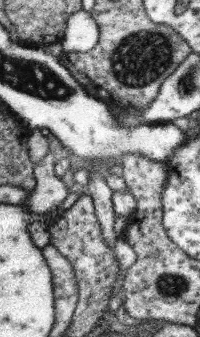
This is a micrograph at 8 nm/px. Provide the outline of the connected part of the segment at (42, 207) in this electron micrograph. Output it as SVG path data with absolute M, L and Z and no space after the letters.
M49 151L49 154L43 160L33 164L33 168L37 171L37 187L31 197L20 205L25 206L32 212L44 214L57 209L57 205L63 205L69 196L70 182L60 180L56 176L56 173L54 173L56 162L56 153Z

